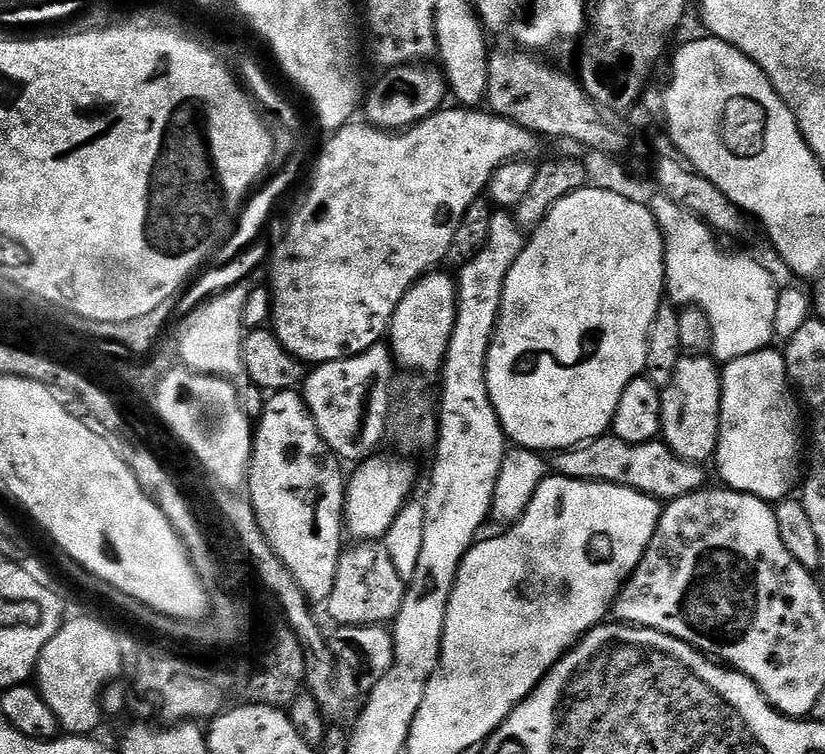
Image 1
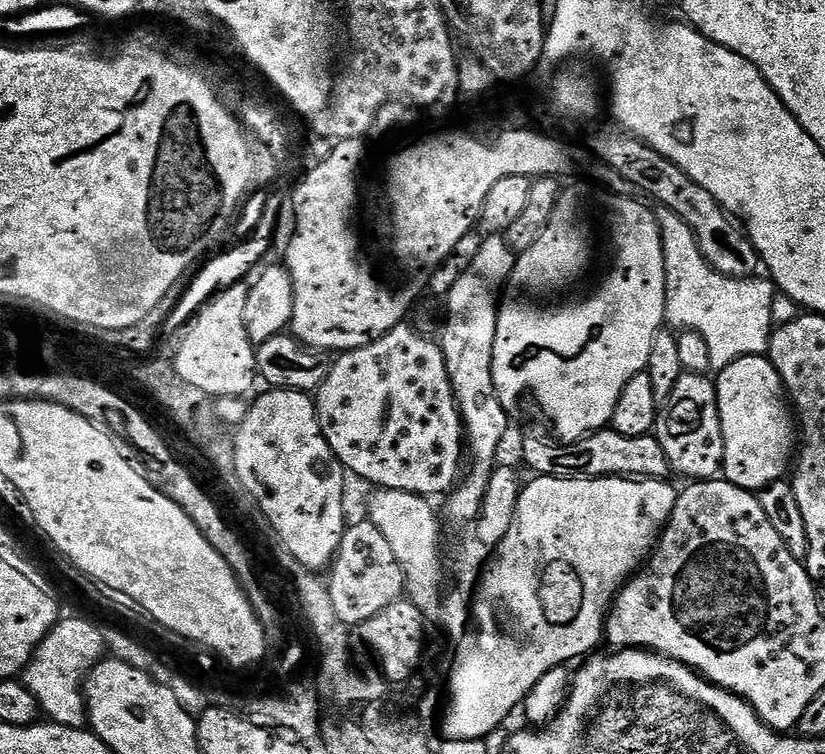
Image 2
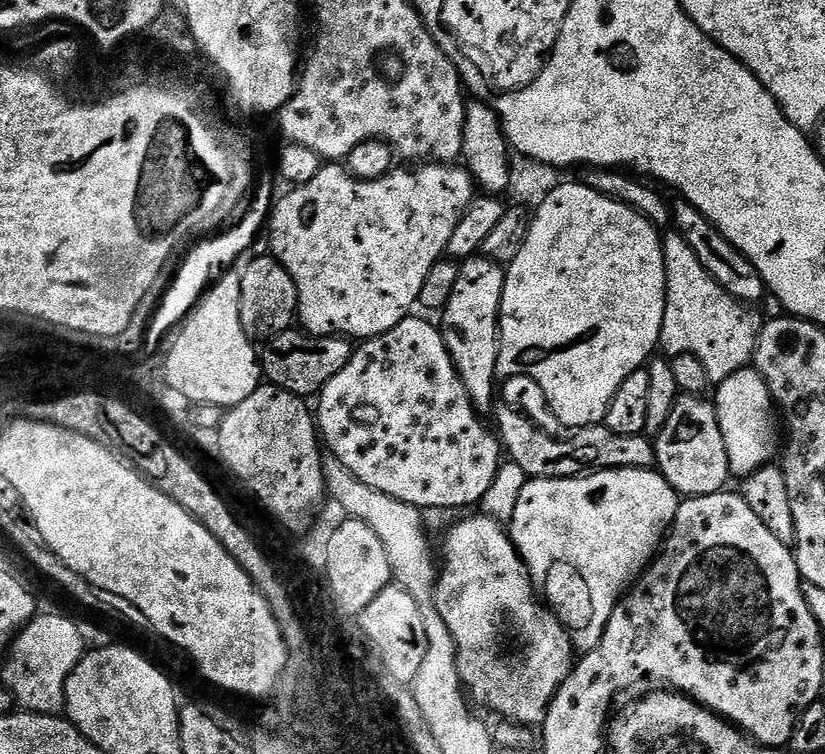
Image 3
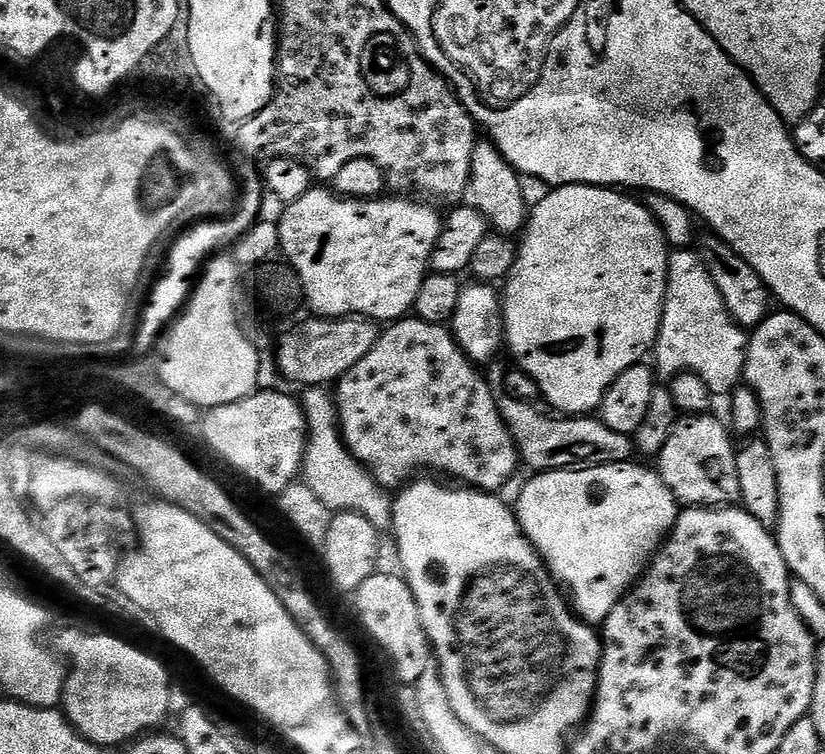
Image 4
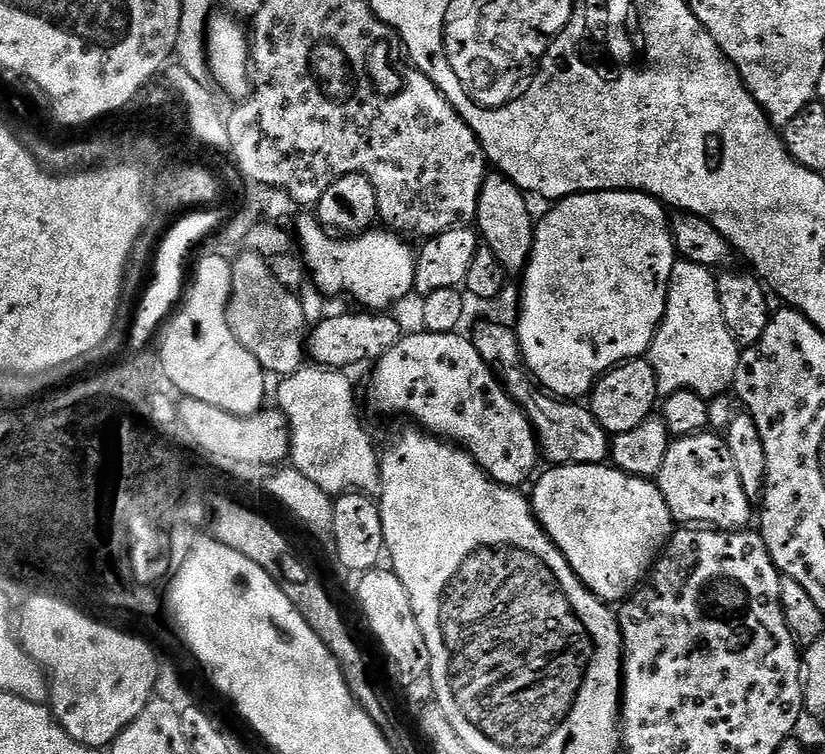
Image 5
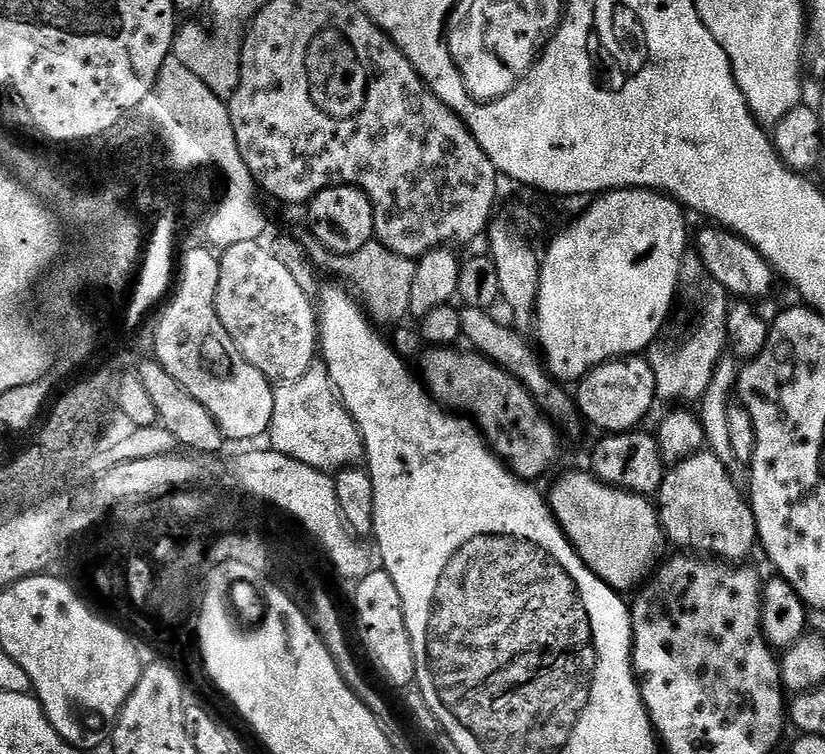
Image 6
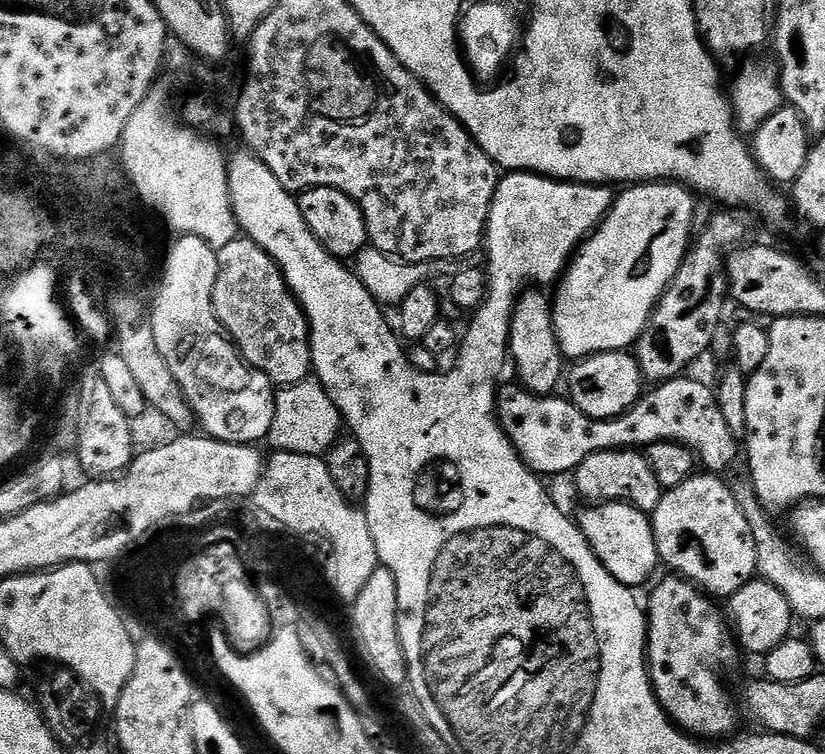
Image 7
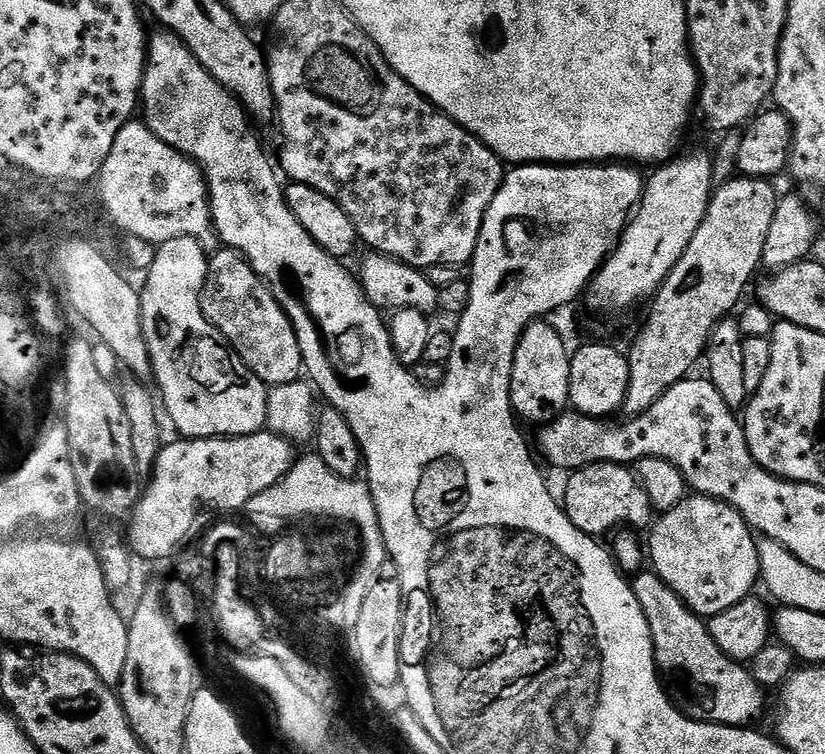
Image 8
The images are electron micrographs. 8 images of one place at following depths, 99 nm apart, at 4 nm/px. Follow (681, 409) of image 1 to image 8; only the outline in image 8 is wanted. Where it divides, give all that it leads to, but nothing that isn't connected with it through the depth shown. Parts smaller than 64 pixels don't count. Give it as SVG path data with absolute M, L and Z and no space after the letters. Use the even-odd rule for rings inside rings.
M689 494L674 510L663 513L647 533L646 556L651 571L657 572L662 582L680 596L680 601L701 618L711 618L738 606L738 602L749 599L760 580L757 537L746 521L728 504L712 496Z

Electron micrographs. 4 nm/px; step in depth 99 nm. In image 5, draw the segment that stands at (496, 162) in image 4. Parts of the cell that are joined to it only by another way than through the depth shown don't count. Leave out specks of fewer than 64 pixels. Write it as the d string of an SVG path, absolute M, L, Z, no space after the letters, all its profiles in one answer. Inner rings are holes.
M499 170L489 171L484 179L482 194L478 200L475 227L483 243L490 250L494 250L494 256L498 262L502 262L505 273L523 273L534 246L534 215L528 209L529 197L509 176Z

